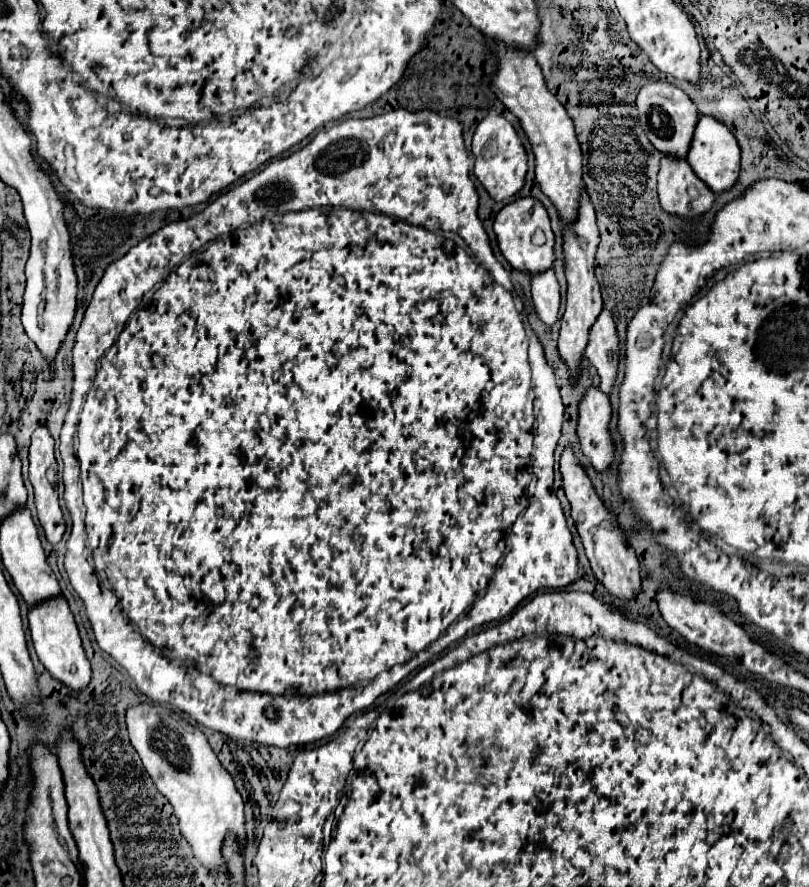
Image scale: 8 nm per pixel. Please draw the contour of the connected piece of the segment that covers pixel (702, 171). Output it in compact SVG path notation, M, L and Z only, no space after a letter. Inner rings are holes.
M699 116L699 122L695 126L695 134L691 140L691 148L687 154L687 162L691 164L693 172L713 190L713 192L723 192L727 188L731 188L739 176L739 144L733 136L733 132L719 124L719 120L715 120L713 116Z

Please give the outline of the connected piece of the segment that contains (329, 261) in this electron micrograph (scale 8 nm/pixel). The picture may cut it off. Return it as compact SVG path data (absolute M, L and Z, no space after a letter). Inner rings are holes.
M393 110L365 120L349 118L329 130L321 130L303 150L297 150L287 158L273 160L263 172L221 194L203 212L163 226L133 246L123 258L107 266L75 336L71 406L61 428L59 450L63 458L63 498L73 522L71 536L67 540L65 570L73 590L77 588L75 592L85 604L99 648L122 665L137 684L139 692L149 696L153 702L167 704L187 712L189 716L193 714L191 718L197 724L221 732L229 739L253 740L279 748L317 742L333 736L351 714L367 710L381 694L389 692L409 676L411 670L441 654L469 630L487 622L503 620L527 596L541 588L563 588L577 578L577 550L571 542L571 532L553 488L553 452L561 438L565 406L539 338L531 328L527 328L528 341L511 292L495 284L511 280L507 270L493 256L489 238L477 216L477 206L479 194L469 178L469 154L465 150L463 124L435 110ZM435 230L441 230L441 234L453 232L461 236L467 244L467 252L453 240L435 234ZM527 486L532 496L525 508ZM487 582L489 588L485 596L475 602Z

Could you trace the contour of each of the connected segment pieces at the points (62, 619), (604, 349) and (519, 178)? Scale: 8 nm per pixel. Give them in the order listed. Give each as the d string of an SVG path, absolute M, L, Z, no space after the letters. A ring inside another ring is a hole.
M63 594L55 596L55 600L47 600L45 604L29 610L29 630L31 630L31 640L35 646L35 652L37 652L39 660L43 662L43 666L51 672L51 676L55 676L57 680L61 680L63 684L67 684L69 688L75 688L75 690L81 690L89 684L91 666L89 666L89 660L85 658L75 618L73 618Z
M603 308L603 312L599 314L599 320L595 320L595 324L591 326L591 336L589 336L589 344L585 348L585 356L597 368L597 372L601 376L599 388L605 394L611 392L611 386L615 382L615 372L617 372L615 352L617 352L617 348L619 348L619 338L615 332L611 312L607 308Z
M485 116L473 136L473 154L475 154L475 176L479 182L485 186L491 198L503 200L521 190L525 184L525 174L527 174L527 152L517 136L517 130L509 120L503 116Z

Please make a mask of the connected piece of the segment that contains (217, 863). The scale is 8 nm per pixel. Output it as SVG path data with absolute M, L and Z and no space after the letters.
M133 706L127 710L127 730L129 740L133 748L137 750L147 774L153 778L157 790L171 802L175 808L175 816L179 820L179 828L185 836L185 840L191 846L193 856L207 868L207 870L225 870L223 860L223 840L227 834L235 834L235 840L239 844L239 852L245 850L247 838L245 838L245 816L243 816L243 798L235 788L235 782L231 774L219 764L215 752L211 750L205 734L199 728L193 728L187 720L183 720L179 714L165 706Z

